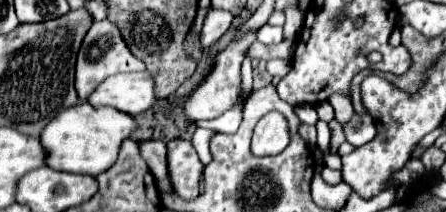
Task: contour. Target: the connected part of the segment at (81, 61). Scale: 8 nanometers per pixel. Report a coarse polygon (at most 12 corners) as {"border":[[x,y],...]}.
{"border":[[93,23],[77,57],[75,89],[85,101],[103,79],[145,71],[119,27]]}

